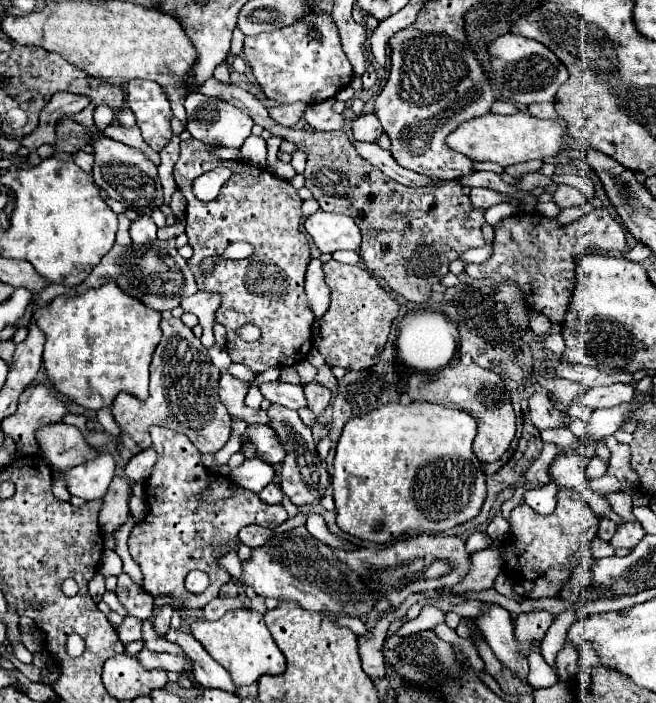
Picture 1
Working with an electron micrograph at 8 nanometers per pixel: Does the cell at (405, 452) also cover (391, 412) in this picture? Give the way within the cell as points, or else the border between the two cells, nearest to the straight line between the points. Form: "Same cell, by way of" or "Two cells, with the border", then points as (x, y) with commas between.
Same cell, by way of (400, 444)

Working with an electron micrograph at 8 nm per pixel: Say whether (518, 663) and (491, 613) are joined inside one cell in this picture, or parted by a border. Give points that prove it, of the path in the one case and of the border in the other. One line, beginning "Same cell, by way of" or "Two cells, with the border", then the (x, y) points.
Same cell, by way of (495, 639)

